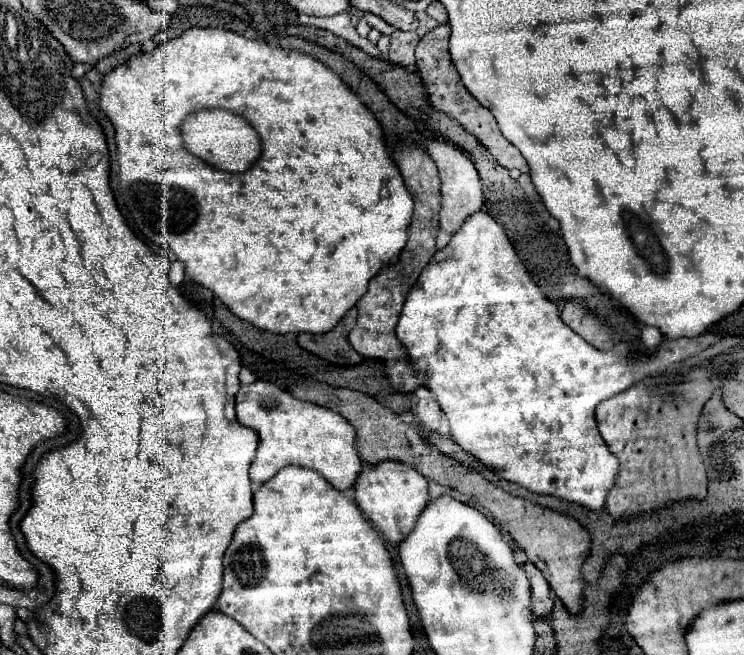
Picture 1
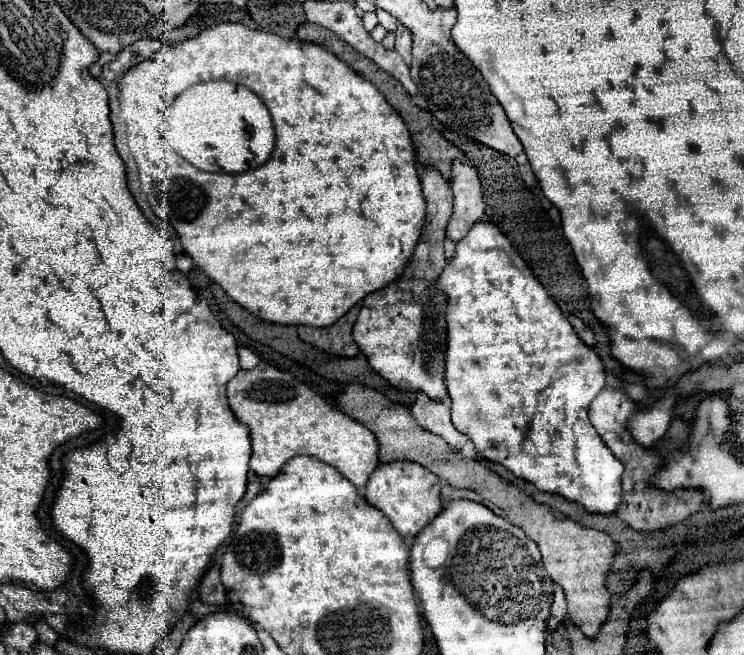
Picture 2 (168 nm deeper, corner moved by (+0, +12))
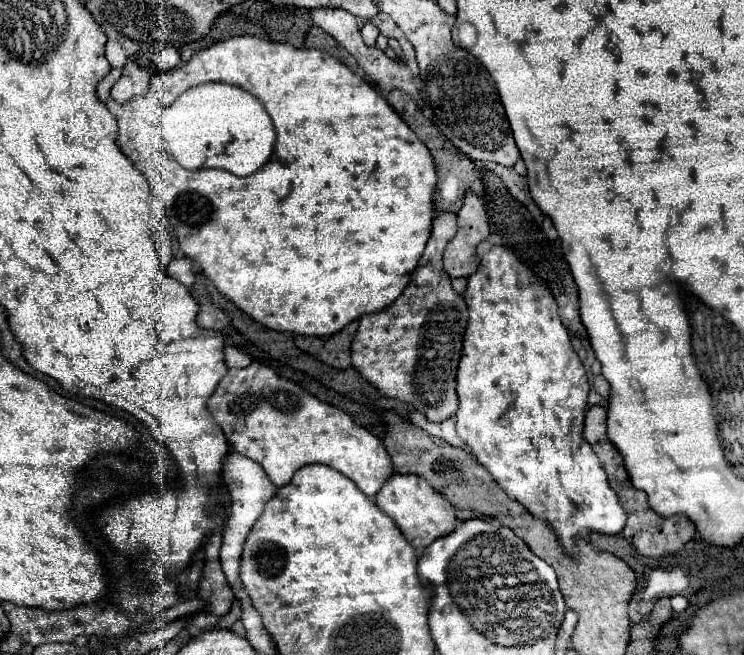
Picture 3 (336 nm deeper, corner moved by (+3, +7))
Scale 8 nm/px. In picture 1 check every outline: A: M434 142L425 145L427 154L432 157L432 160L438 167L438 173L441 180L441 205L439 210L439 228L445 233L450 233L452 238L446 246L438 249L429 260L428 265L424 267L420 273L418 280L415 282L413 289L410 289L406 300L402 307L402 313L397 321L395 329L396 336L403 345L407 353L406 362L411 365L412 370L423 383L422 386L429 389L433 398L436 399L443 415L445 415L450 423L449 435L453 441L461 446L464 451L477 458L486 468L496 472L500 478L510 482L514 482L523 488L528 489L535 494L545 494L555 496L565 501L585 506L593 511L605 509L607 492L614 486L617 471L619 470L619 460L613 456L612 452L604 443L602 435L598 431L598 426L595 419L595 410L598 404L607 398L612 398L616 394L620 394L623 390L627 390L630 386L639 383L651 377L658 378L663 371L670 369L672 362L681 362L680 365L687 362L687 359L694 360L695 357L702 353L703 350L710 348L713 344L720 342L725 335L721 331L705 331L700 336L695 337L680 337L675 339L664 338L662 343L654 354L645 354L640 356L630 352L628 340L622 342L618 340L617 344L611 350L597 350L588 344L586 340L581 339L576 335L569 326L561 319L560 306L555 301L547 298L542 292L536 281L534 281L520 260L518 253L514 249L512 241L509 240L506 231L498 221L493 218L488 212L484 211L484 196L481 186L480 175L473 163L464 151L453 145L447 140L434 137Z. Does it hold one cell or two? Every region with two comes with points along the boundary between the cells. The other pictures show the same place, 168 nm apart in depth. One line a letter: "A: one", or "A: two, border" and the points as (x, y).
A: two, border (483, 209), (481, 208), (469, 215), (451, 235)

